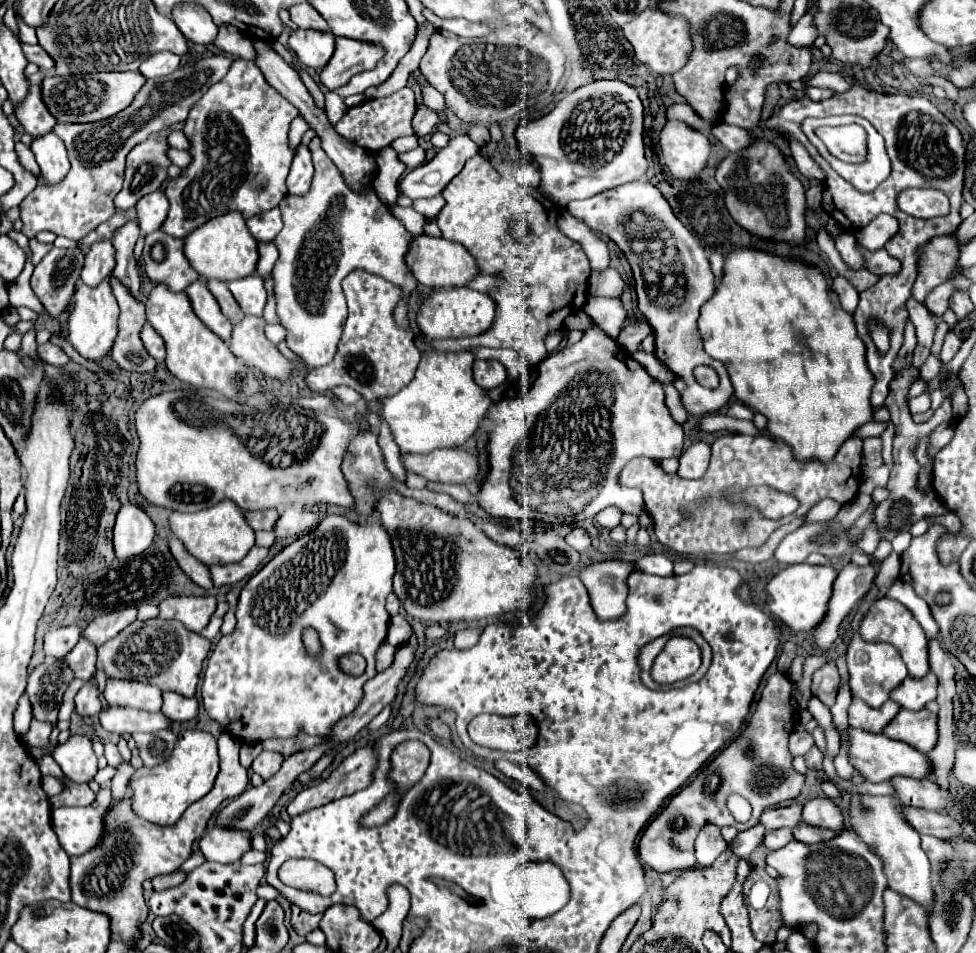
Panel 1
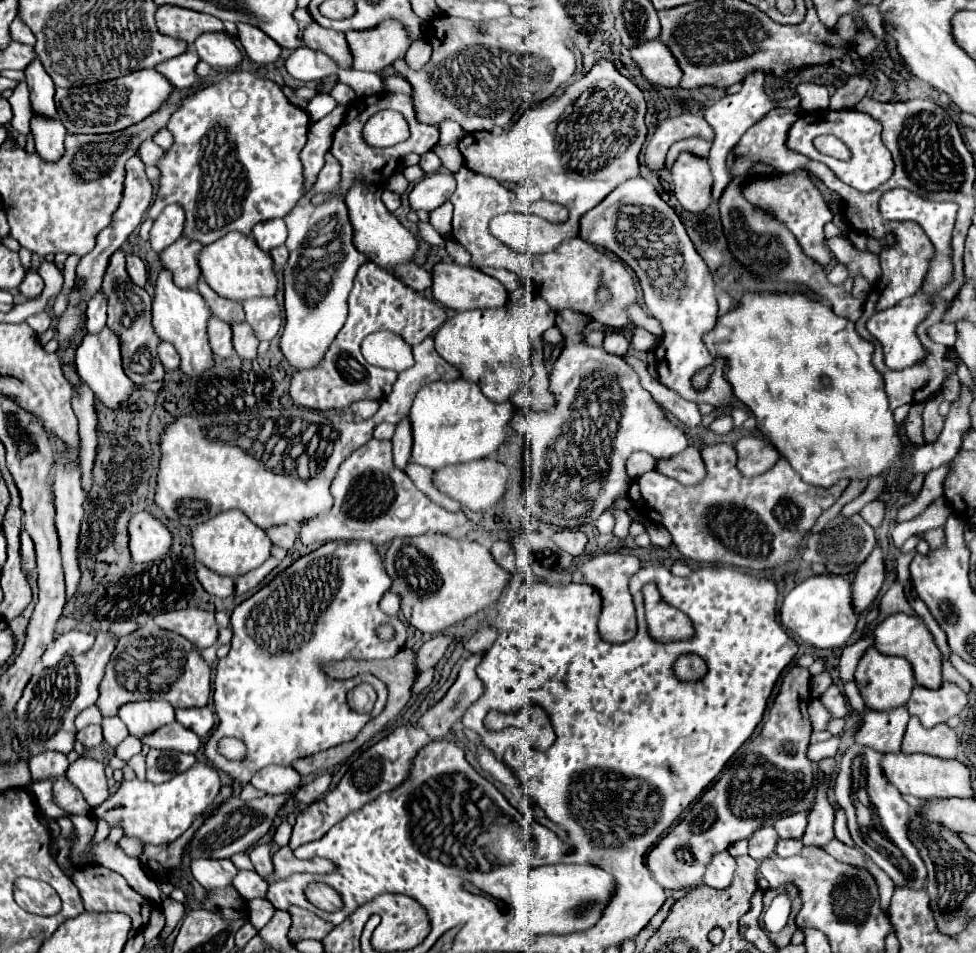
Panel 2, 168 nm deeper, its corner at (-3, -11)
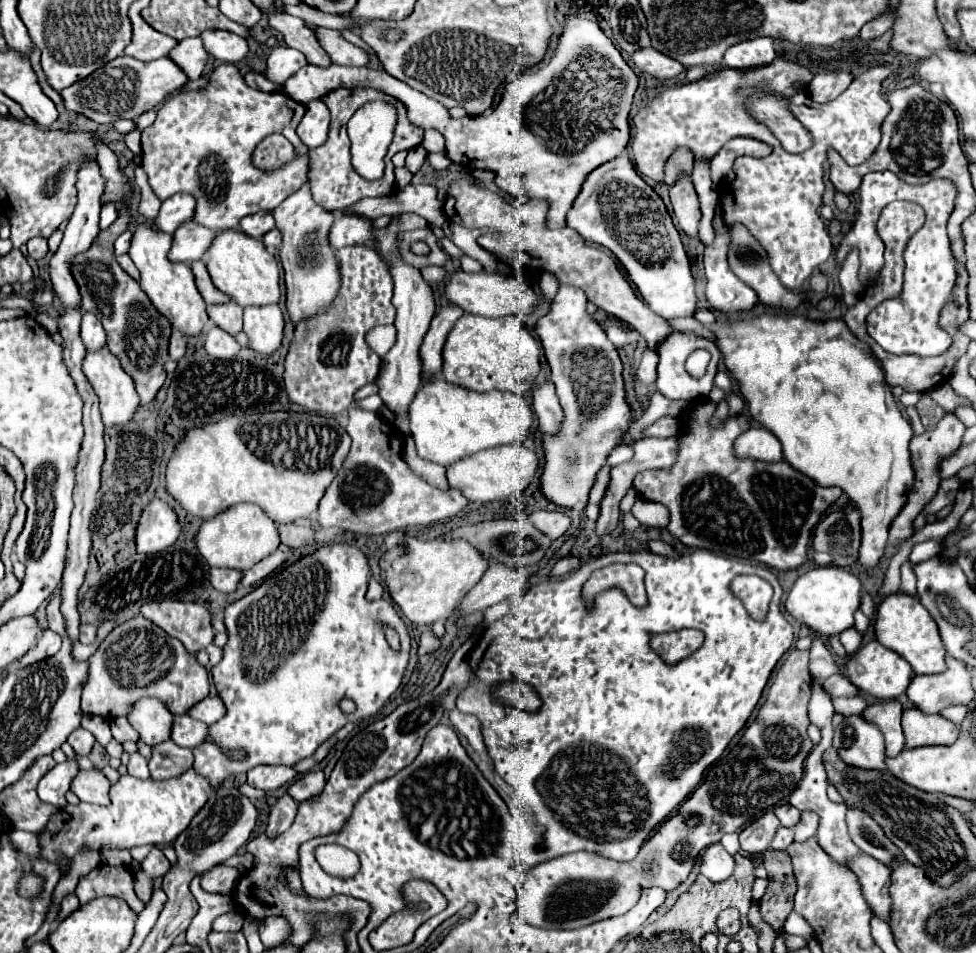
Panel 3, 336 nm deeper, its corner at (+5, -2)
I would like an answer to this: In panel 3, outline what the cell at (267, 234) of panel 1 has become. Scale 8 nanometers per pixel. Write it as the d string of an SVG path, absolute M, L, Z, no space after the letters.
M268 211L248 215L240 221L240 229L254 239L262 239L270 229L274 229L274 217Z

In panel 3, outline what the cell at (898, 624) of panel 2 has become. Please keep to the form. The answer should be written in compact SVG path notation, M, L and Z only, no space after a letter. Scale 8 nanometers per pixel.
M902 591L890 595L878 607L874 621L874 635L884 647L900 653L912 665L912 671L916 675L936 675L946 671L946 663L944 663L946 649L938 635L938 627L930 617L930 613L922 607L918 597L910 597Z

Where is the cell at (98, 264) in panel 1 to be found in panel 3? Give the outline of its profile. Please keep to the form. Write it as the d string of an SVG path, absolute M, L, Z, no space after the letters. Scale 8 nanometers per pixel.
M84 313L82 315L82 341L86 345L86 349L94 351L98 347L102 347L102 343L106 343L106 333L102 323L98 321L98 317L94 313Z

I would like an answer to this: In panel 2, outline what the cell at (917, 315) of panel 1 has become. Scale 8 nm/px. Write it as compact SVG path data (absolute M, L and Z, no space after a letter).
M946 322L934 324L930 328L930 338L934 342L940 342L940 344L946 344L946 346L952 348L954 342L956 342L956 326L954 324L946 324Z

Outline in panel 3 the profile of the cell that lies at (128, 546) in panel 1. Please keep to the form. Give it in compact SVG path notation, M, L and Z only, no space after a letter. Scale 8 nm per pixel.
M152 499L140 515L136 527L136 551L156 553L170 547L180 535L176 513L160 499Z

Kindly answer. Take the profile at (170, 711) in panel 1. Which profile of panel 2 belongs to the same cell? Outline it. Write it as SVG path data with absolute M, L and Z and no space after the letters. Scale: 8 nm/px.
M208 706L176 710L176 720L182 726L194 730L198 736L206 736L214 726L214 712Z

